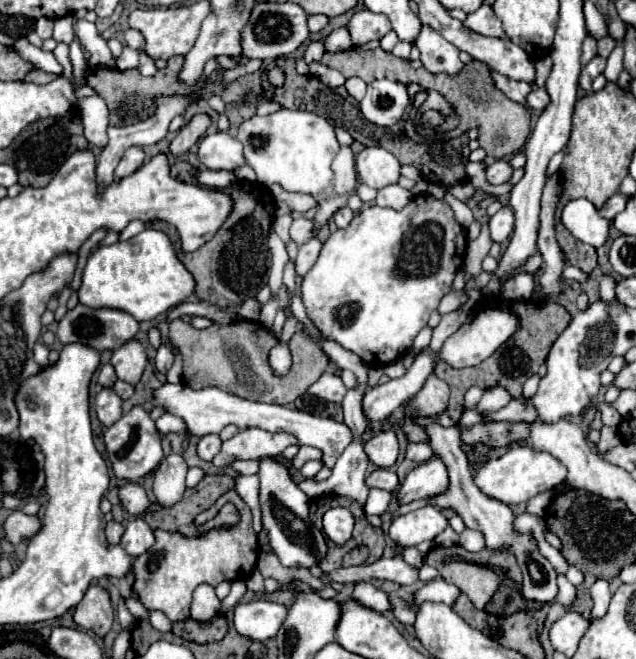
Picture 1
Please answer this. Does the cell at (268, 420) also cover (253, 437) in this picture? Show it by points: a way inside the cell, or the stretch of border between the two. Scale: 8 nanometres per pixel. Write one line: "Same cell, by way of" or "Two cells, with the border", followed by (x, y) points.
Two cells, with the border (240, 431), (251, 427), (262, 428), (272, 433), (284, 432), (295, 436), (298, 440), (298, 445)

